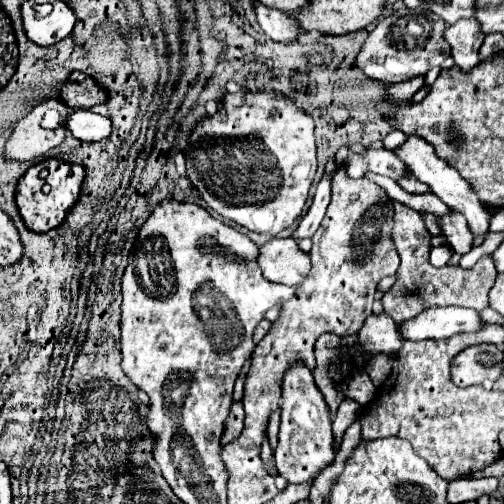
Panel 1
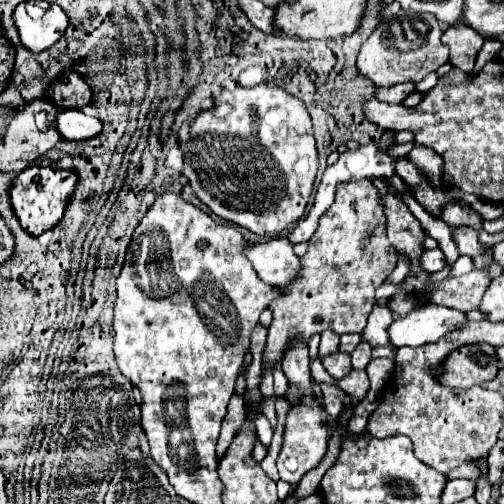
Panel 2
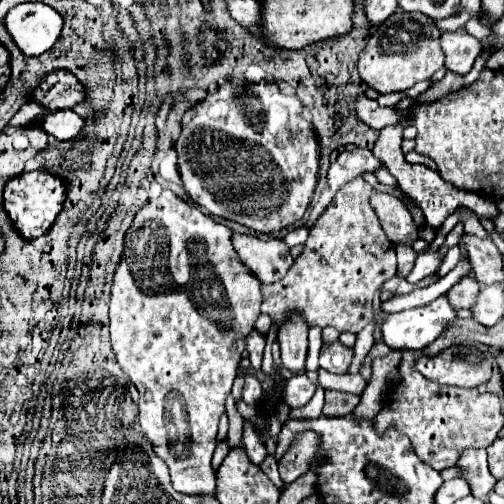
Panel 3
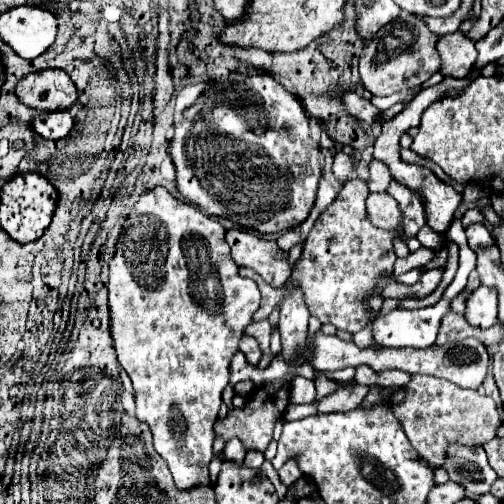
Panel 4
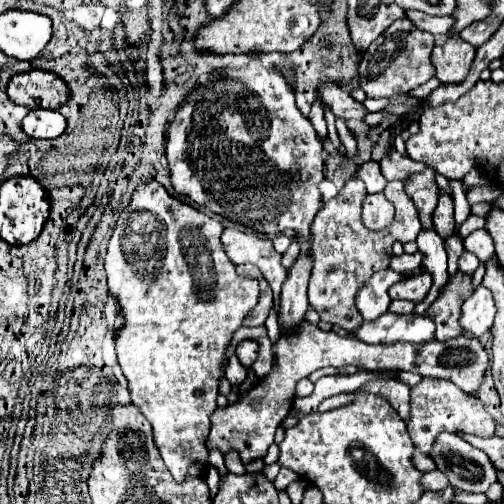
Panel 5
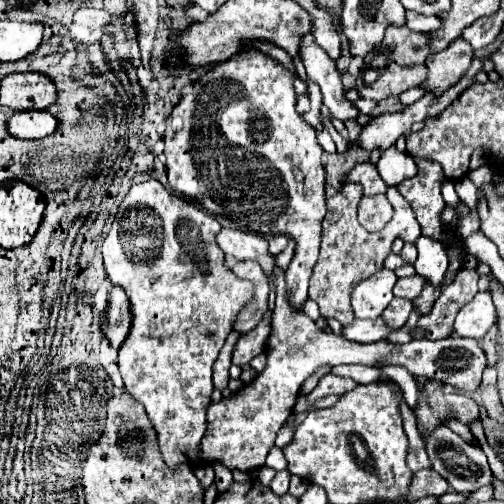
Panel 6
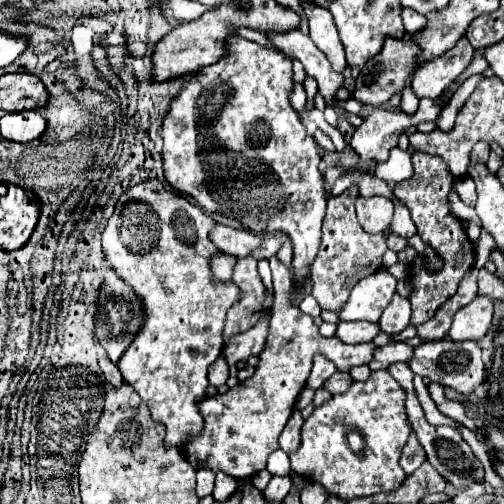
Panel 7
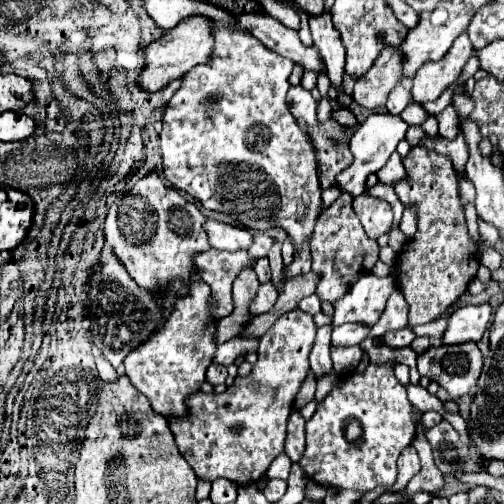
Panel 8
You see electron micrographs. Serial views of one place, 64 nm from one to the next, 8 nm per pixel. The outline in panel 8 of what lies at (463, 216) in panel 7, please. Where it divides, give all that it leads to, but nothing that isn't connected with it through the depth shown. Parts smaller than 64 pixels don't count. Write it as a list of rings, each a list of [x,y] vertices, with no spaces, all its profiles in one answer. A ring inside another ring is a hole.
[[[479,217],[477,221],[480,236],[484,238],[484,244],[480,244],[480,250],[484,250],[484,248],[494,248],[494,244],[496,244],[496,242],[498,242],[498,238],[500,238],[500,232],[498,232],[492,224],[484,222],[484,220]],[[442,318],[442,320],[432,320],[428,324],[410,326],[410,328],[416,336],[428,336],[432,346],[438,346],[438,344],[442,344],[442,334],[444,334],[446,324],[448,324],[448,320]]]

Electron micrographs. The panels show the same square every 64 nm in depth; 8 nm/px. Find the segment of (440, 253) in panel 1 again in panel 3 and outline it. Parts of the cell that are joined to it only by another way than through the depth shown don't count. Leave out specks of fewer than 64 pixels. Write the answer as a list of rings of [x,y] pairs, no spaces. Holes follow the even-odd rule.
[[[424,252],[424,254],[418,254],[416,266],[414,266],[412,272],[406,276],[406,280],[412,282],[412,284],[416,284],[416,282],[420,282],[422,278],[434,274],[438,266],[440,266],[440,254],[438,254],[438,252]]]

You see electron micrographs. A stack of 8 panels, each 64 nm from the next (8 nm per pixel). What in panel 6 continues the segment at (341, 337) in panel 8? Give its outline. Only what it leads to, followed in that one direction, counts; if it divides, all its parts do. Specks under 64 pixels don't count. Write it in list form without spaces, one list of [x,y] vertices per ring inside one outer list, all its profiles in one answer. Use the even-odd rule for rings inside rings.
[[[376,318],[376,320],[354,320],[352,324],[342,328],[342,336],[346,340],[362,342],[362,344],[384,340],[388,334],[390,334],[390,328],[384,324],[382,318]]]

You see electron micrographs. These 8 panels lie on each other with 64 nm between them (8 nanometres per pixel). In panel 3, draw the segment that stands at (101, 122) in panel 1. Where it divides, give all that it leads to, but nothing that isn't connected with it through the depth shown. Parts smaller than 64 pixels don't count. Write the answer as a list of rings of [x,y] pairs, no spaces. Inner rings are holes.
[[[50,112],[40,120],[40,126],[46,134],[54,136],[56,140],[72,140],[80,134],[84,128],[84,118],[80,118],[76,112]]]

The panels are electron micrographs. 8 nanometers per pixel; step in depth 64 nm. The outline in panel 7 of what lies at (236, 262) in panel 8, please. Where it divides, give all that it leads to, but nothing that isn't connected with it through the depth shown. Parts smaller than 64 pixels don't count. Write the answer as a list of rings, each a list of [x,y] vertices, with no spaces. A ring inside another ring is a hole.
[[[216,252],[212,256],[212,260],[210,260],[212,280],[216,280],[216,282],[230,282],[236,262],[238,262],[236,256],[230,256],[230,254],[224,254],[224,252]]]

